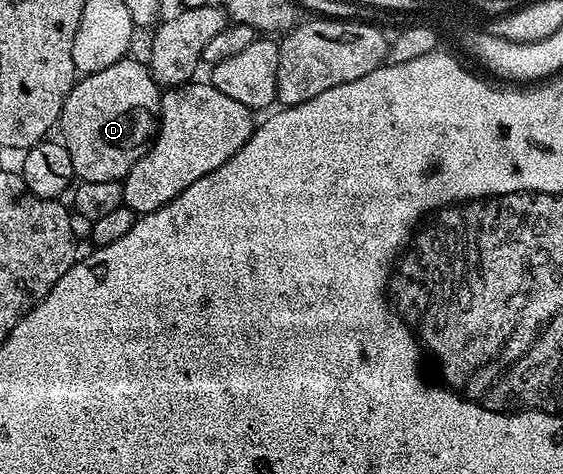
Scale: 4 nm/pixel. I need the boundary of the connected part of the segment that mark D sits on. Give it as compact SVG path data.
M128 56L109 64L109 68L101 68L101 72L84 74L76 81L59 113L57 130L63 133L61 141L69 152L69 160L73 160L76 179L119 182L155 141L160 121L161 87L146 61L138 62L134 56Z

